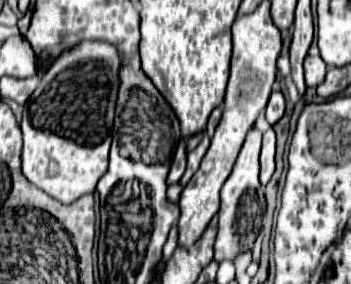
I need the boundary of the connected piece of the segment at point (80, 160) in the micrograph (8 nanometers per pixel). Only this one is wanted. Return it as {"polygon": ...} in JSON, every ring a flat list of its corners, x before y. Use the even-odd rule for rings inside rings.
{"polygon":[[82,41,74,49,68,49,52,63,42,75,40,85,24,105,24,117,20,123,24,135,22,147,22,171,30,183,60,203,72,203,86,193,94,193,98,179,108,169,108,151,112,143,112,123,118,91,118,67,120,59,112,45,98,41]]}

